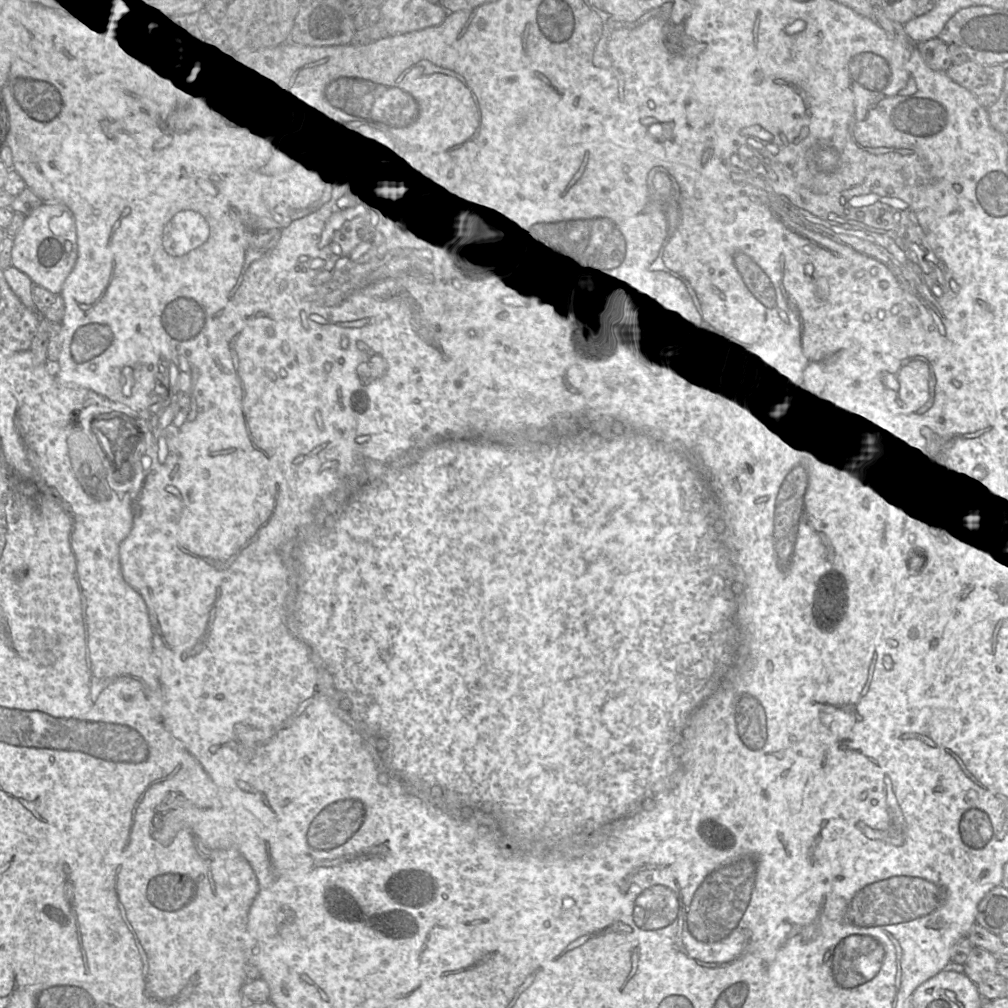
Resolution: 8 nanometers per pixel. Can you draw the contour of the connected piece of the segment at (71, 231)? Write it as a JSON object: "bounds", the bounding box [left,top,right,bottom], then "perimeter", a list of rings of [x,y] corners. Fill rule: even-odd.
{"bounds":[12,203,78,295],"perimeter":[[[43,203],[26,217],[13,239],[12,266],[28,275],[33,284],[59,295],[78,256],[76,221],[72,211],[65,204]]]}

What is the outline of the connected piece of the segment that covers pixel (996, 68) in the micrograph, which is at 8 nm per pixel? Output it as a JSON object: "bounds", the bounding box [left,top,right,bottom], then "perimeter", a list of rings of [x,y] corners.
{"bounds":[946,59,1005,109],"perimeter":[[[968,59],[962,64],[952,64],[946,73],[954,82],[969,90],[987,109],[1000,97],[1005,71],[1001,64],[982,65]]]}

